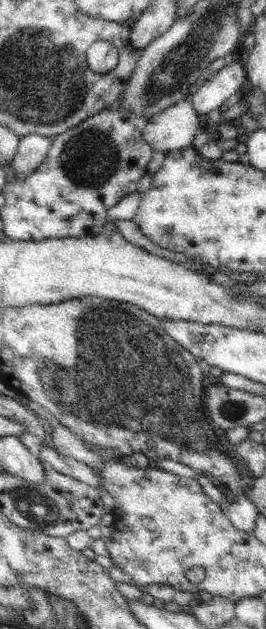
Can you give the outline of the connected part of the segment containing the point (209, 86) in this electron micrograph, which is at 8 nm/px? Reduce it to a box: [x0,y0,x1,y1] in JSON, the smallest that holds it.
[189,60,246,118]

